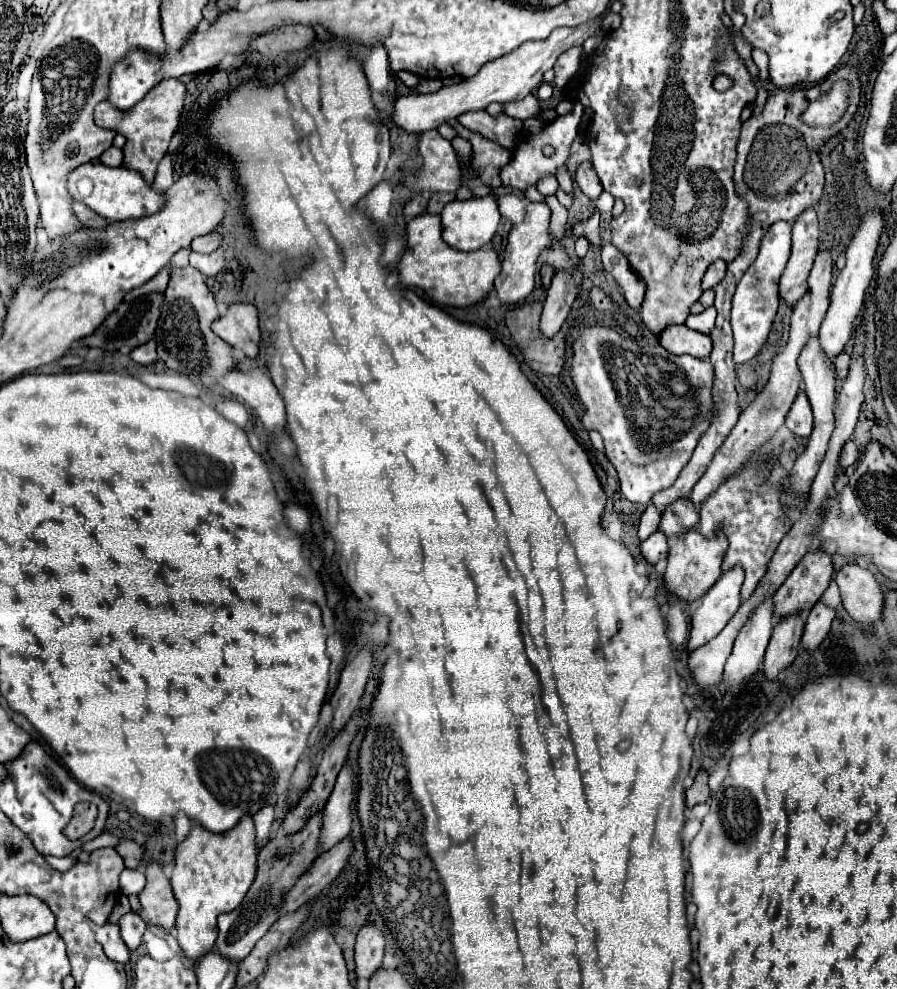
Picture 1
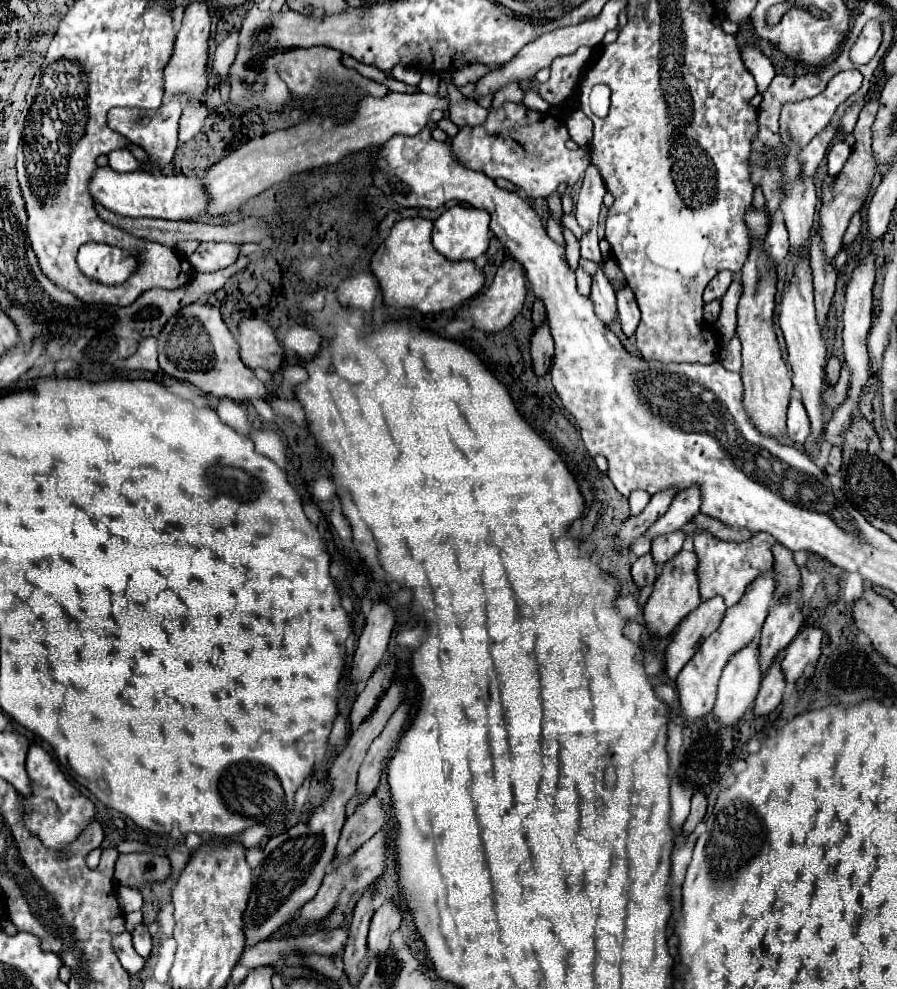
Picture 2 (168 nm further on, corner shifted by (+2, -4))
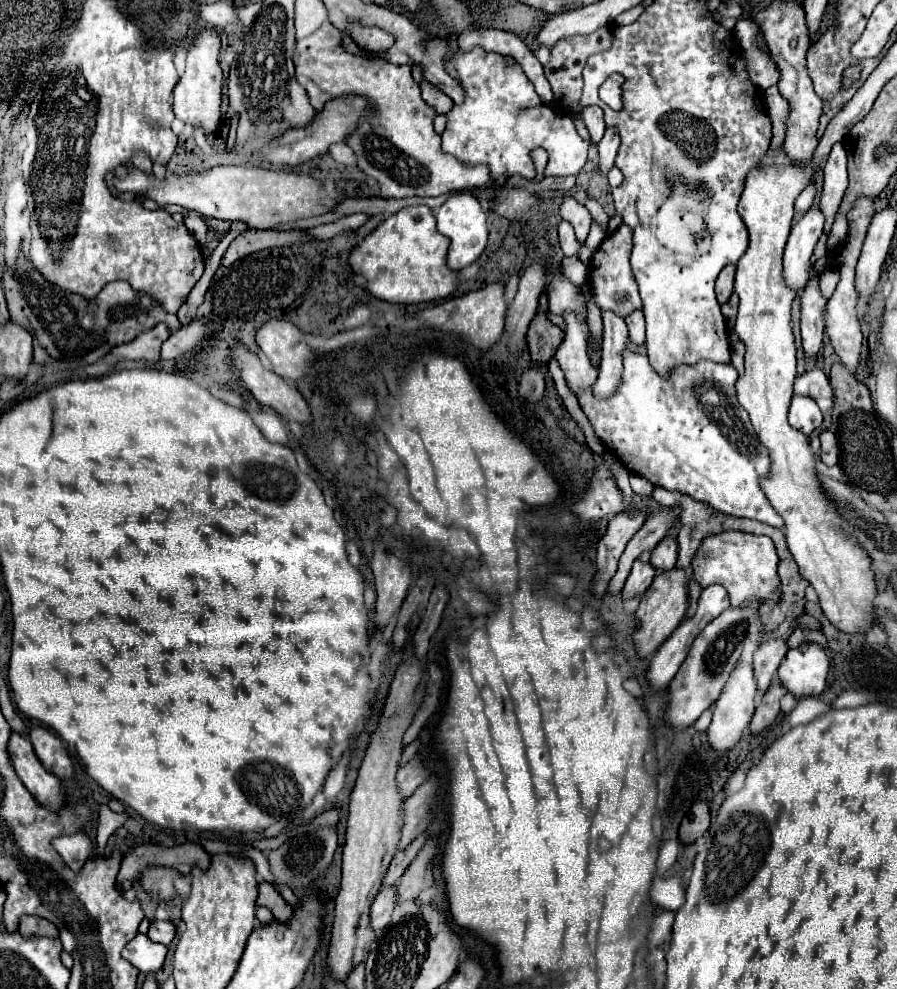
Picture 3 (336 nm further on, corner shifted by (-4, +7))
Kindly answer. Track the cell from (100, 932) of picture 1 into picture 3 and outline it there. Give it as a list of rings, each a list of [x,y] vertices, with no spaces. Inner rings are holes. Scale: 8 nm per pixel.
[[[137,935],[123,949],[123,957],[143,973],[159,971],[163,967],[165,955],[167,955],[167,947],[161,943],[153,943],[147,935]]]

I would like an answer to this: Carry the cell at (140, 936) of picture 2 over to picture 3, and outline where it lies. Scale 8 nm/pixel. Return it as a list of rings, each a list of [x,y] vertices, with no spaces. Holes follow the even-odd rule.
[[[151,921],[151,927],[149,927],[149,939],[155,941],[155,943],[163,943],[163,945],[169,945],[175,937],[175,925],[171,921]]]

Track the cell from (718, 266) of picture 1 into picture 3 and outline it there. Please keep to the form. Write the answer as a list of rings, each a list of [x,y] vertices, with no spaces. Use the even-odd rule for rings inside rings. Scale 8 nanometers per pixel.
[[[727,265],[727,267],[719,273],[719,279],[717,279],[717,285],[715,285],[719,305],[723,305],[723,303],[729,301],[729,297],[731,297],[731,293],[733,293],[733,281],[735,281],[735,265]]]

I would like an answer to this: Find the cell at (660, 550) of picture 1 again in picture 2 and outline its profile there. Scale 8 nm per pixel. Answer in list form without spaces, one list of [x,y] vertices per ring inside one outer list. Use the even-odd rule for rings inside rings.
[[[651,552],[637,558],[631,566],[631,576],[633,576],[633,582],[637,586],[645,586],[645,584],[653,584],[655,578],[657,578],[657,566],[653,562],[653,556]]]

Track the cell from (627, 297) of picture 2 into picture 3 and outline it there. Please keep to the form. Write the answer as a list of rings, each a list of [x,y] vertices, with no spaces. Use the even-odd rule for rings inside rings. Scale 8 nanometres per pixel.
[[[633,311],[627,319],[625,319],[627,327],[629,327],[629,339],[635,345],[643,345],[645,343],[645,317],[641,311]]]

